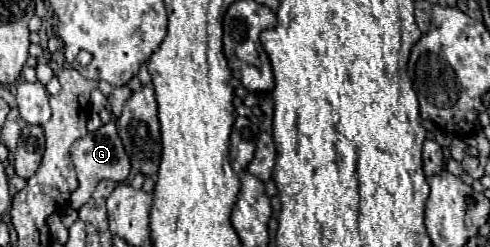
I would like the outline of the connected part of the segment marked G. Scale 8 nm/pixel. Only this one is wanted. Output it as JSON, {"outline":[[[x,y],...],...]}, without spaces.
{"outline":[[[114,121],[102,125],[98,131],[94,133],[88,133],[86,137],[78,139],[72,149],[70,149],[70,155],[72,155],[72,163],[76,167],[76,173],[78,173],[78,189],[70,195],[70,207],[72,209],[80,209],[84,203],[88,203],[94,187],[98,185],[98,181],[102,179],[110,179],[110,181],[126,181],[128,173],[130,173],[130,159],[124,151],[124,145],[122,145],[122,139],[116,131],[116,125]]]}

